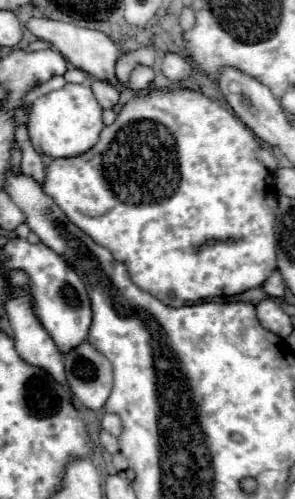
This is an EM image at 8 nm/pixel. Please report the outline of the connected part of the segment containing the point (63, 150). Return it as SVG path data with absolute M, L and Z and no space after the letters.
M66 83L62 89L38 97L28 115L28 133L36 151L50 157L74 157L86 153L96 145L102 127L102 109L90 85Z

